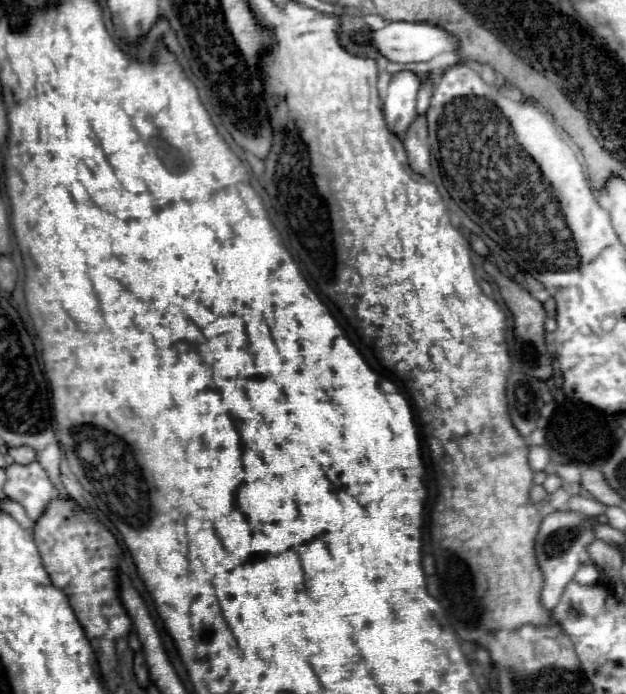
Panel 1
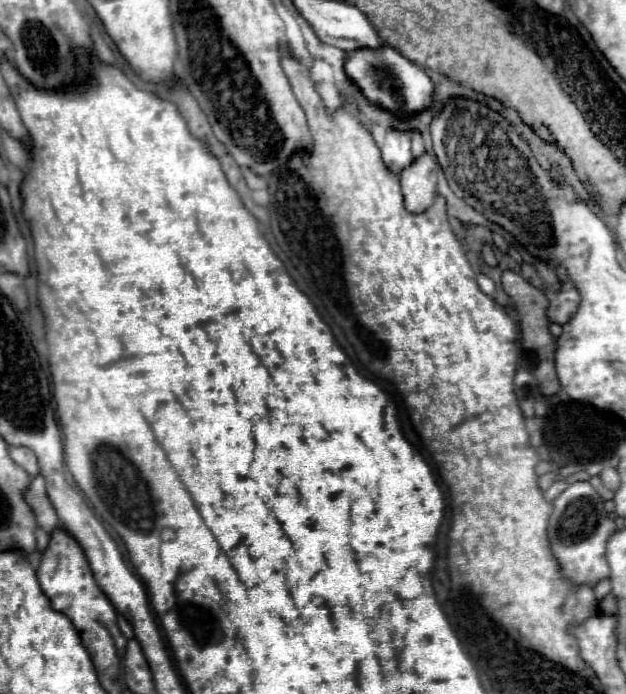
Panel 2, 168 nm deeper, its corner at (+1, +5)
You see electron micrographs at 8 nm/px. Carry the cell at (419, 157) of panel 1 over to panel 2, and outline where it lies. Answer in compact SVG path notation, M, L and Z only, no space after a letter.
M423 154L413 162L411 168L401 174L401 194L405 208L413 214L425 212L437 196L437 170L439 164L433 156Z

